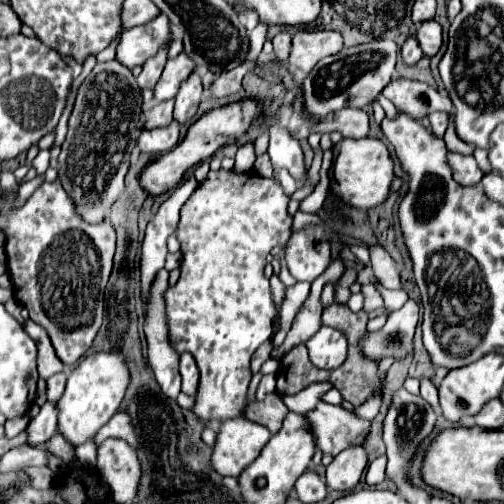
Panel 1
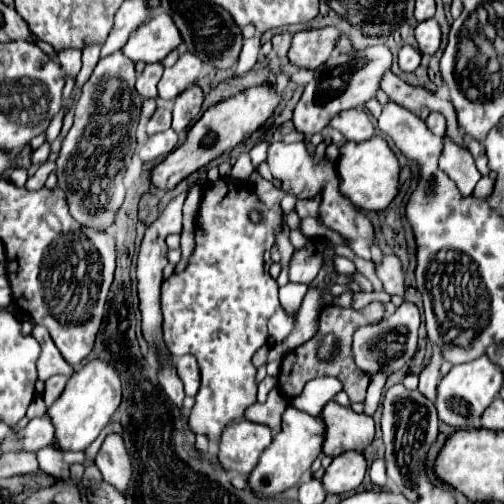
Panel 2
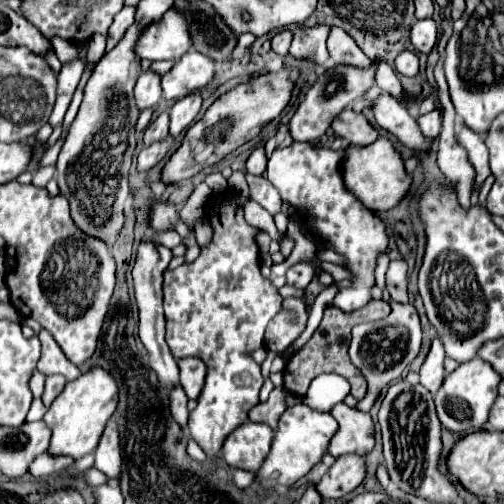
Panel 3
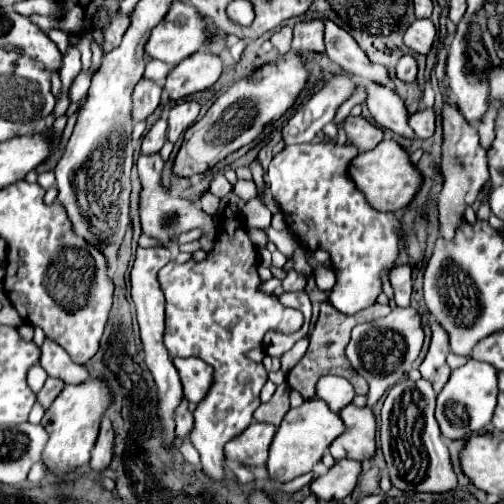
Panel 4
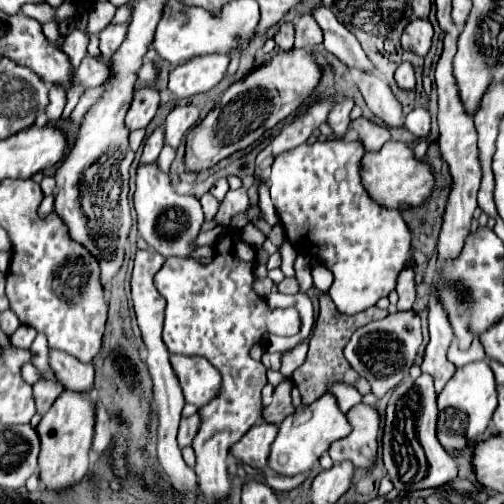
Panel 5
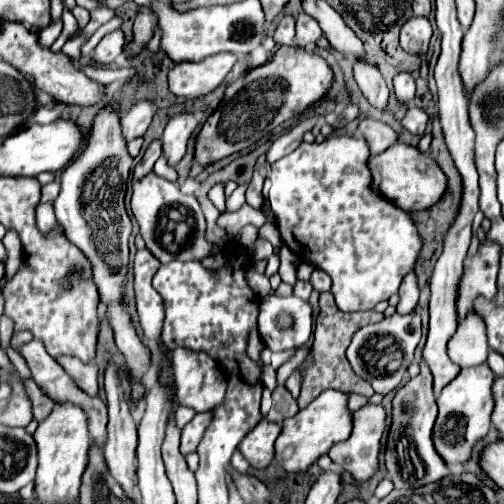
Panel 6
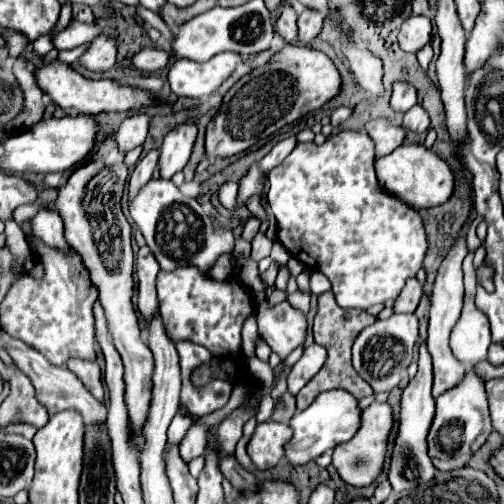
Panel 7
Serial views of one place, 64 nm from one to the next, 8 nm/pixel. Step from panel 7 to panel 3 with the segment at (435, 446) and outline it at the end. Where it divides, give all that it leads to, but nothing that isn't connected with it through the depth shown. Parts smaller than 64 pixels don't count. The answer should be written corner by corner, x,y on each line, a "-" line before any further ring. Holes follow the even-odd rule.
472,358
470,362
460,364
452,374
448,374
444,378
444,382
434,398
436,412
438,412
442,426
446,426
448,430
454,430
458,434
482,430
488,420
488,412
498,396
500,380
502,380
500,374
482,358

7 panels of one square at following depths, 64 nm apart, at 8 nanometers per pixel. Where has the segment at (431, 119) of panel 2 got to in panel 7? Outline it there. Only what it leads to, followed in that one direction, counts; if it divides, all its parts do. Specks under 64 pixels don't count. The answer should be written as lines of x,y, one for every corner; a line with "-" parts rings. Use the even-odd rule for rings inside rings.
414,106
410,108
406,114
404,114
404,122
402,126
406,130
412,130
412,132
426,132
430,128
430,118
428,118
428,112
422,108
422,106

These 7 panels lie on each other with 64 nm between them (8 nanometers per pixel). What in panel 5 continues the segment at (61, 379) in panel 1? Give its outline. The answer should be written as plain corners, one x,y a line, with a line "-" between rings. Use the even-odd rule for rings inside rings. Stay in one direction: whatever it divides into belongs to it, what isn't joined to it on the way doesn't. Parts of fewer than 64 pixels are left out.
44,380
38,382
34,386
34,398
36,398
36,410
40,414
46,414
50,410
50,406
54,404
54,400
62,394
62,384
56,380

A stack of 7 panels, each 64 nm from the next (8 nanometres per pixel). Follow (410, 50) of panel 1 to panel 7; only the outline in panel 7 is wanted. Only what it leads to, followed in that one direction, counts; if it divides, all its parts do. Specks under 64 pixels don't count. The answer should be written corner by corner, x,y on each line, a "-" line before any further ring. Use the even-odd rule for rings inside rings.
394,82
390,104
396,112
408,112
416,104
416,88
408,82

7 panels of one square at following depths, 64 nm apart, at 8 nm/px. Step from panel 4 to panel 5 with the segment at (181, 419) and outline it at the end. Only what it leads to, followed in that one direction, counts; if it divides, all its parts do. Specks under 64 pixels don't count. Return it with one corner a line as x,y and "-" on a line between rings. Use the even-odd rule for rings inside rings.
198,414
188,416
188,418
184,418
184,416
180,418
180,428
178,428
178,444
180,444
180,448
192,444
192,440
194,440
194,436
198,432
198,426
200,426

